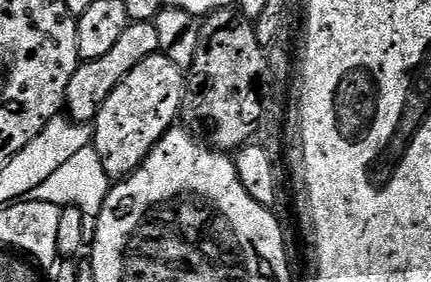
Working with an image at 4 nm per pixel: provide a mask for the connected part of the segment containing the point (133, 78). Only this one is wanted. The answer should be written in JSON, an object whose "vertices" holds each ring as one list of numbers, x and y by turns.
{"vertices":[[157,52,137,63,133,71,105,99,93,122,93,148,101,155,101,167,118,183,143,166,153,147,180,120,185,92,185,73]]}

